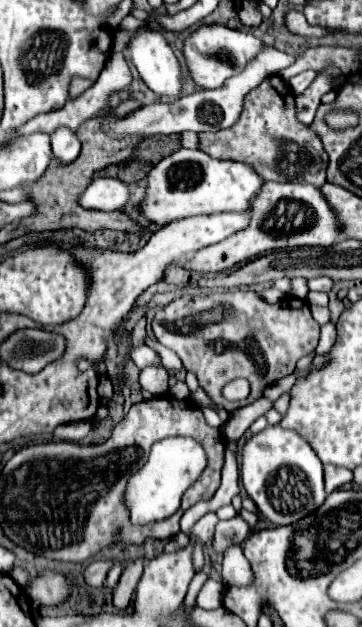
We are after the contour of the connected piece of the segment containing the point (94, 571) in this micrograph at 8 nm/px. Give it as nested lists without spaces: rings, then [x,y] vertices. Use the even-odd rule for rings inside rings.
[[[112,560],[88,564],[88,568],[84,570],[84,582],[88,586],[92,586],[92,588],[102,588],[104,578],[106,578],[106,572],[110,570],[110,566],[112,566]]]

